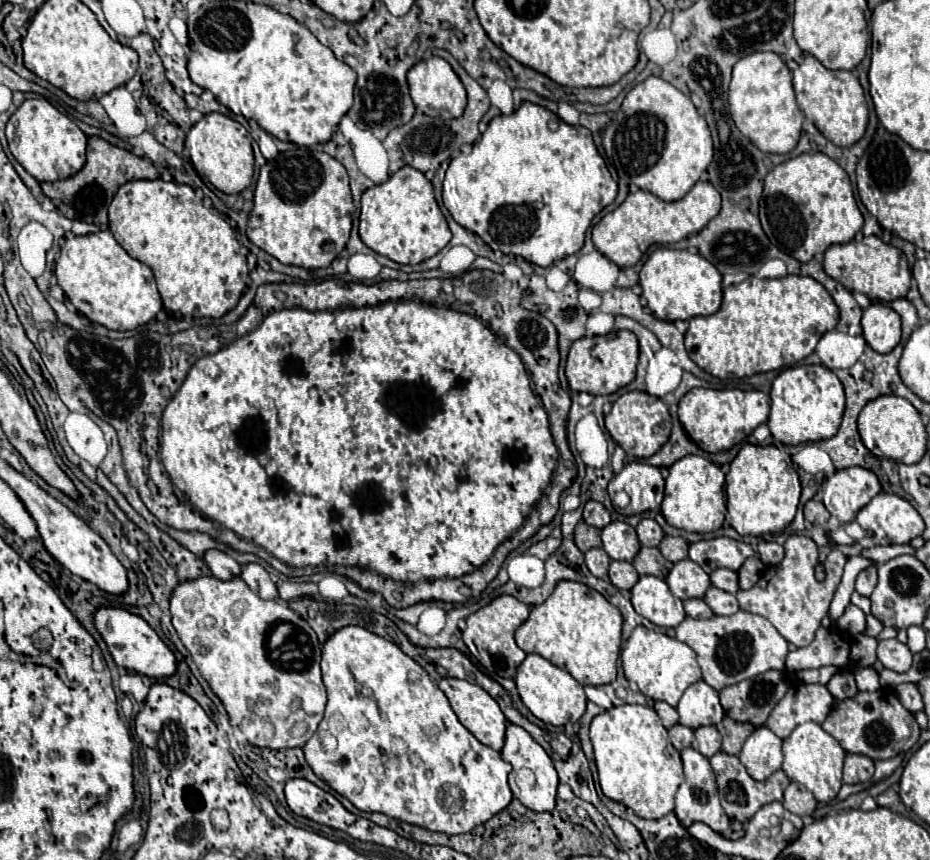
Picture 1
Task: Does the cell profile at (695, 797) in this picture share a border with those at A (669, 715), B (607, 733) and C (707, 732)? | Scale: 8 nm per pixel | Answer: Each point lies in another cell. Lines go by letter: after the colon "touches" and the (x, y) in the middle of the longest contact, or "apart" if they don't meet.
A: apart
B: touches (680, 783)
C: touches (699, 752)

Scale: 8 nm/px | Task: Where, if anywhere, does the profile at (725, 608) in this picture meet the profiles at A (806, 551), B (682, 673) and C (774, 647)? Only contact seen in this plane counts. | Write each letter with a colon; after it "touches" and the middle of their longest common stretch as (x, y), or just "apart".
A: touches (737, 601)
B: apart
C: touches (727, 615)

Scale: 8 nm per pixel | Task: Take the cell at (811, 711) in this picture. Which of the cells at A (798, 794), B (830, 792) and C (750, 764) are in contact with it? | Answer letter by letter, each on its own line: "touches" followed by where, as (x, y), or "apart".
A: apart
B: touches (802, 723)
C: touches (773, 732)

